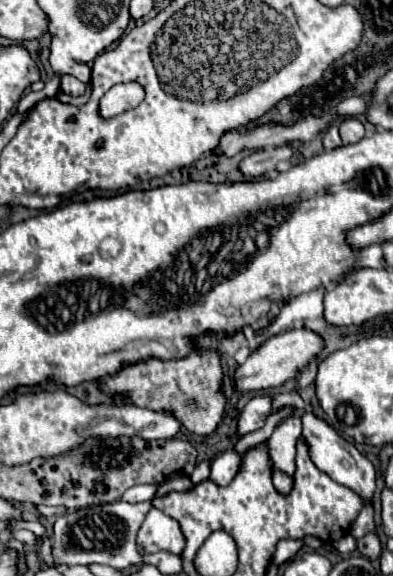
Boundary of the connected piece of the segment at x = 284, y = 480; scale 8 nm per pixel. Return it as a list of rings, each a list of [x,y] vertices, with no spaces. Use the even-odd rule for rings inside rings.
[[[274,470],[272,474],[272,482],[274,482],[274,488],[280,492],[280,494],[288,494],[292,490],[292,478],[280,470]]]

